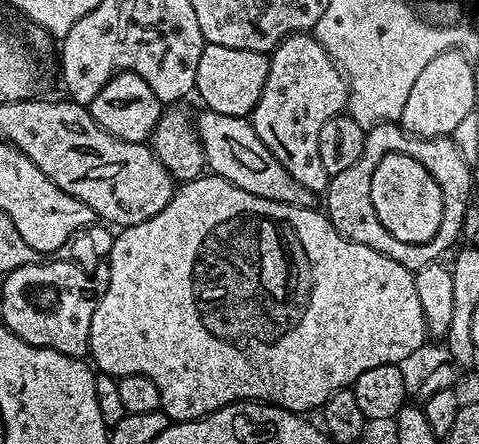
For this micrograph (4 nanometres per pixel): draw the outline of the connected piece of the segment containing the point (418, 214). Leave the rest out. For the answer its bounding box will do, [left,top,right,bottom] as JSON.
[370,152,444,245]

